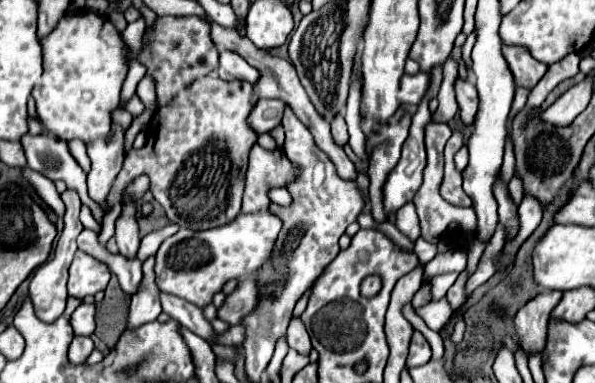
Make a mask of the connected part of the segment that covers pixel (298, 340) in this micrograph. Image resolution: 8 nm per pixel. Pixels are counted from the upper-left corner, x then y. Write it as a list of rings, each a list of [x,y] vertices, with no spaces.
[[[294,316],[290,320],[290,326],[288,326],[288,332],[286,332],[286,338],[288,338],[288,344],[290,348],[302,352],[302,354],[308,354],[312,344],[310,344],[310,336],[306,332],[306,326],[302,326],[302,318],[300,316]]]

